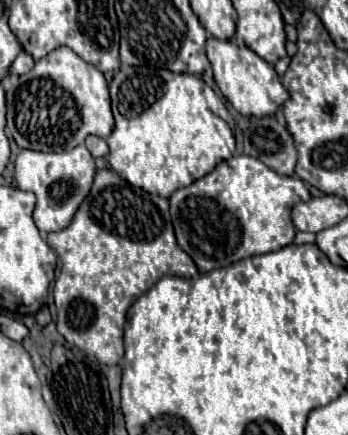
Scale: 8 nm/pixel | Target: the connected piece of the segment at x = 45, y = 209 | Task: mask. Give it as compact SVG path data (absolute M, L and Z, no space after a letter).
M78 145L62 153L40 153L24 149L16 157L16 183L20 189L32 191L36 195L38 203L34 209L34 223L42 233L60 231L72 221L76 209L86 199L92 187L94 173L96 173L94 157L84 145Z

